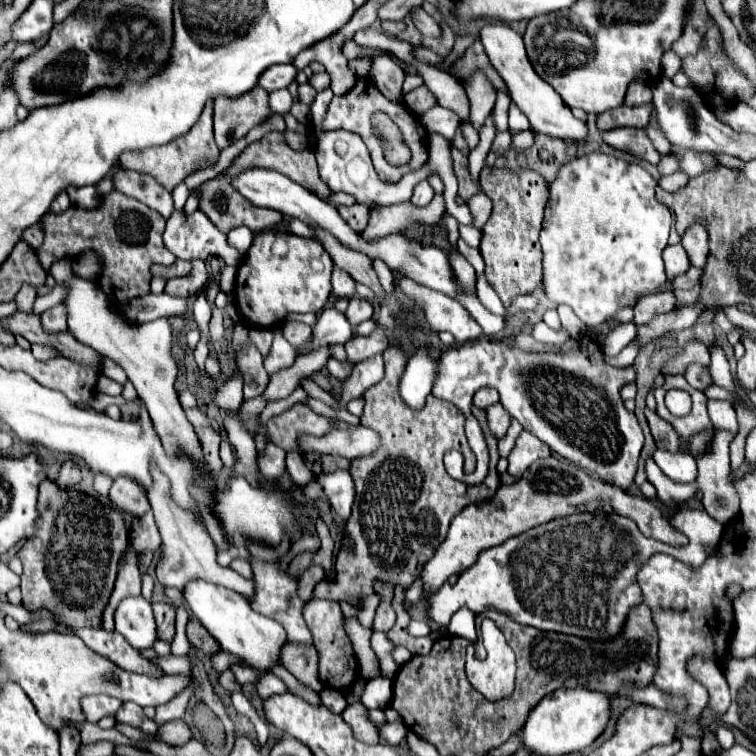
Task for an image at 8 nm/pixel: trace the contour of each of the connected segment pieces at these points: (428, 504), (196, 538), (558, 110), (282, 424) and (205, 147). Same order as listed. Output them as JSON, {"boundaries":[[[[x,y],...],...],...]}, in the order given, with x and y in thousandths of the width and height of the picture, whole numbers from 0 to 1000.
{"boundaries":[[[[515,458],[507,466],[509,476],[509,500],[488,513],[480,524],[483,529],[483,545],[478,550],[478,561],[485,566],[493,566],[501,571],[507,587],[504,595],[496,598],[496,603],[485,603],[480,608],[467,608],[464,611],[464,630],[470,638],[470,667],[464,685],[459,688],[459,704],[464,714],[470,717],[470,725],[464,733],[448,733],[446,735],[446,767],[443,772],[422,772],[417,778],[417,791],[433,791],[433,794],[446,794],[446,796],[462,796],[470,804],[478,804],[478,791],[493,786],[493,770],[501,765],[504,770],[517,770],[520,775],[533,775],[536,780],[546,772],[546,767],[554,762],[554,754],[575,728],[583,722],[583,717],[591,709],[594,690],[599,683],[618,667],[628,661],[642,661],[644,656],[652,656],[655,648],[663,643],[660,624],[657,624],[657,611],[660,611],[660,598],[657,598],[657,579],[649,574],[644,562],[644,548],[642,542],[626,537],[623,548],[634,556],[639,574],[647,591],[647,622],[644,631],[636,640],[612,640],[602,632],[597,632],[586,616],[586,603],[591,595],[606,595],[615,606],[615,620],[627,620],[627,601],[623,598],[615,577],[615,548],[597,532],[581,529],[575,524],[565,524],[565,532],[557,542],[544,542],[533,526],[528,524],[528,503],[536,489],[538,474],[528,458]]],[[[200,619],[200,648],[197,648],[197,664],[205,680],[205,690],[210,696],[213,704],[213,743],[208,749],[208,765],[216,775],[231,775],[237,780],[245,778],[247,770],[253,767],[271,767],[271,770],[282,770],[287,775],[295,775],[300,780],[308,780],[329,794],[335,794],[337,788],[337,770],[335,767],[324,767],[321,762],[316,762],[313,757],[308,757],[306,751],[292,751],[287,746],[287,728],[284,720],[279,714],[279,709],[274,706],[274,701],[269,698],[269,693],[263,693],[263,688],[258,685],[258,680],[242,669],[237,669],[229,659],[226,659],[226,638],[224,632],[208,619]]],[[[644,32],[644,34],[636,37],[636,56],[642,61],[642,69],[644,69],[652,90],[668,106],[671,119],[673,119],[679,135],[700,156],[705,172],[718,175],[718,177],[731,180],[731,183],[745,183],[745,185],[755,183],[761,188],[766,188],[766,185],[774,183],[774,177],[776,177],[774,161],[763,159],[755,151],[753,140],[747,140],[747,135],[742,132],[742,127],[729,114],[724,114],[724,108],[718,108],[710,101],[710,95],[702,90],[702,82],[700,82],[700,77],[694,71],[692,50],[681,40],[676,40],[668,32]]],[[[390,534],[380,545],[361,550],[353,558],[353,577],[356,585],[374,593],[377,598],[390,595],[401,601],[401,595],[396,593],[396,577],[430,577],[433,571],[438,571],[438,566],[440,561],[435,553],[417,548],[406,534]]],[[[274,132],[271,143],[266,148],[266,156],[253,169],[253,175],[239,180],[239,185],[226,185],[224,190],[192,196],[184,201],[163,201],[157,206],[157,220],[179,225],[179,228],[192,228],[192,230],[202,233],[216,249],[221,249],[226,254],[250,230],[255,230],[266,222],[274,222],[274,220],[284,220],[287,212],[290,212],[290,196],[282,185],[282,132]]]]}

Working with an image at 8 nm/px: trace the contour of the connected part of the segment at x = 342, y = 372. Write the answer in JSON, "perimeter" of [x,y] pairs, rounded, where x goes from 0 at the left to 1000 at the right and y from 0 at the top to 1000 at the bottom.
{"perimeter":[[[435,475],[431,483],[433,489],[435,489],[435,497],[438,500],[446,500],[446,503],[456,503],[464,489],[467,489],[467,480],[462,478],[450,479],[446,475]]]}

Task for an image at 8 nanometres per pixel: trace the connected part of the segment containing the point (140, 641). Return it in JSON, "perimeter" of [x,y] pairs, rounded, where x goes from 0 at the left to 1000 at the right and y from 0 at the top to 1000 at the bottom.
{"perimeter":[[[168,788],[152,807],[152,833],[176,857],[200,857],[208,847],[208,828],[200,799],[189,788]]]}

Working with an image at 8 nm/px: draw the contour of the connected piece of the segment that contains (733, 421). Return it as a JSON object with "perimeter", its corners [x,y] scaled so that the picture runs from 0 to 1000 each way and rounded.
{"perimeter":[[[938,529],[938,553],[946,566],[975,574],[975,550],[964,529]]]}

